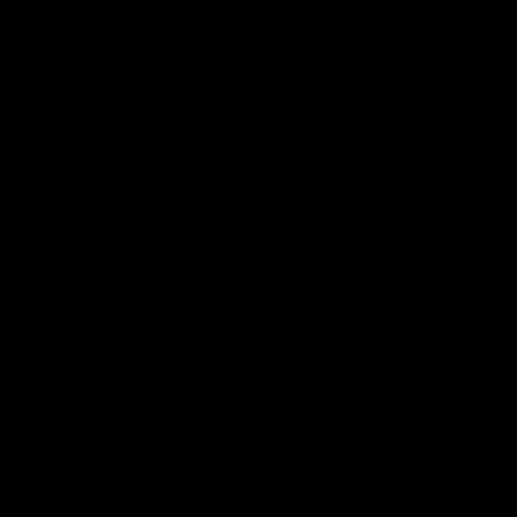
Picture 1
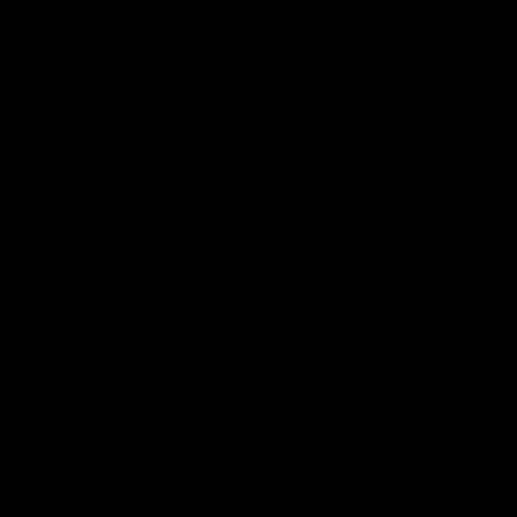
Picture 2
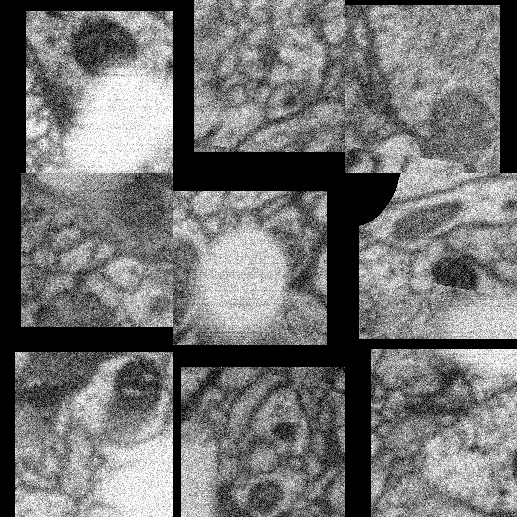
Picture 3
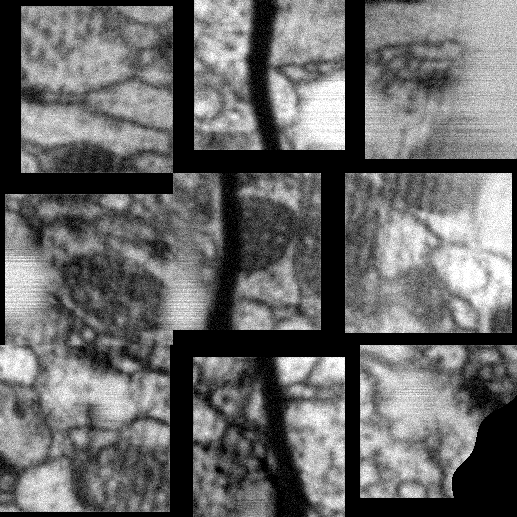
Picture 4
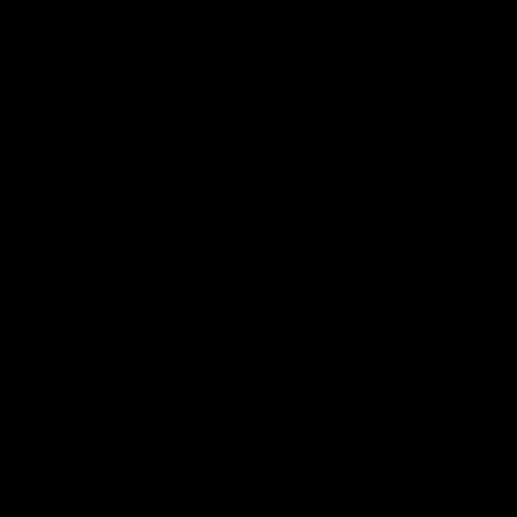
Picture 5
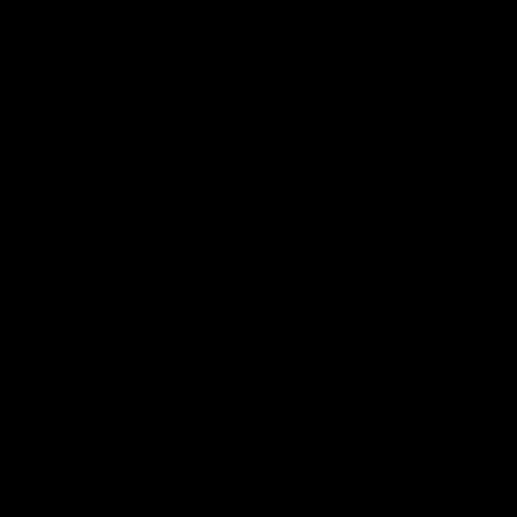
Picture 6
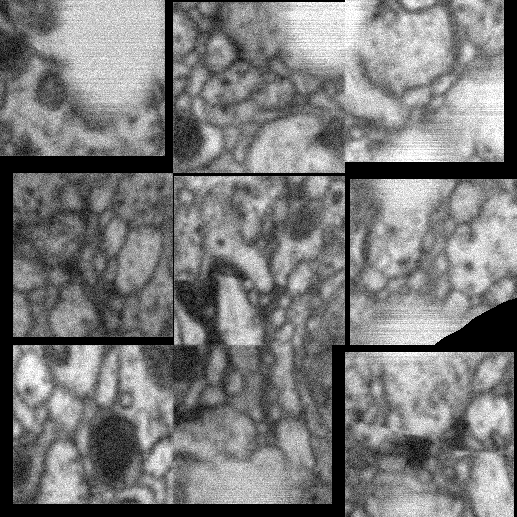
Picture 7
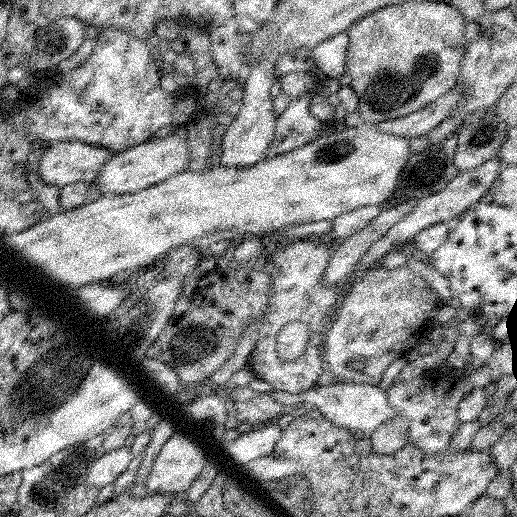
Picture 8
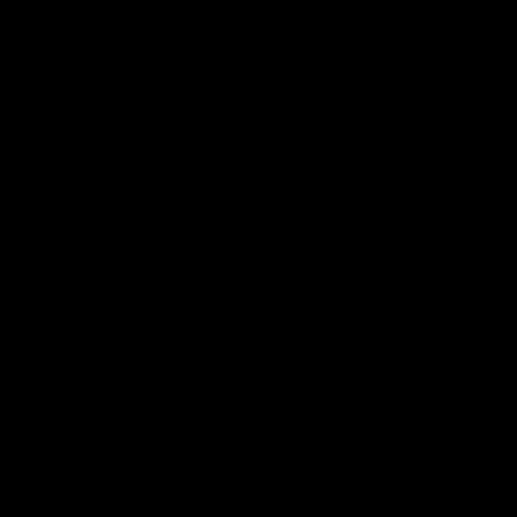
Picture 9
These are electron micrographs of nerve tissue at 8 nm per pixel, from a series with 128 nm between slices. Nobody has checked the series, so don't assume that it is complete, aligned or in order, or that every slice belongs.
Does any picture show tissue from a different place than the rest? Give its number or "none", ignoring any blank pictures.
3

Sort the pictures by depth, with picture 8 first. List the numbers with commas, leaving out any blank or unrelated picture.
8, 7, 4

